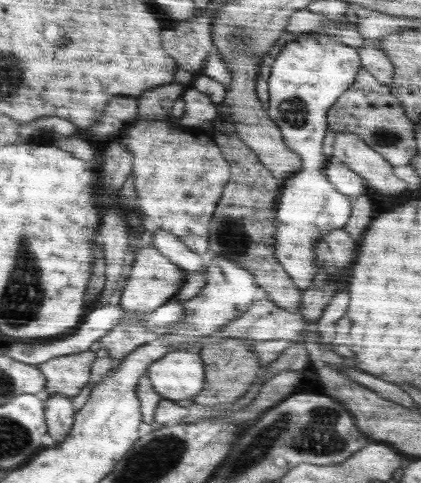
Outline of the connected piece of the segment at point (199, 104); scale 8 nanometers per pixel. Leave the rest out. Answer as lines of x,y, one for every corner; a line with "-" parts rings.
190,86
185,89
181,98
186,106
186,113
180,117
183,126
197,127
198,124
208,124
214,120
216,106
206,94

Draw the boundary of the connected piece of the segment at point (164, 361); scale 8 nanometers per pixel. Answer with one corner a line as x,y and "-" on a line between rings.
176,349
154,362
147,374
162,399
178,402
201,393
204,368
197,349

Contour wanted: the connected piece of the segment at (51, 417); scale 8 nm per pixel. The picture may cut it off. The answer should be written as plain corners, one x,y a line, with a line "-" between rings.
51,395
47,397
48,410
46,410
46,424
48,424
48,436
51,444
56,446
58,442
64,442
64,438
70,434
70,428
74,424
74,410
71,399

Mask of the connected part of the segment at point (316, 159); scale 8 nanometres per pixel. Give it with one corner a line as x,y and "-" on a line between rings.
324,32
317,36
300,34
297,40
282,46
272,65
266,64
264,56
260,58
257,97
280,127
286,146
301,155
302,170
324,172
329,160
322,154
322,144
328,130
329,110
353,84
360,68
360,52

